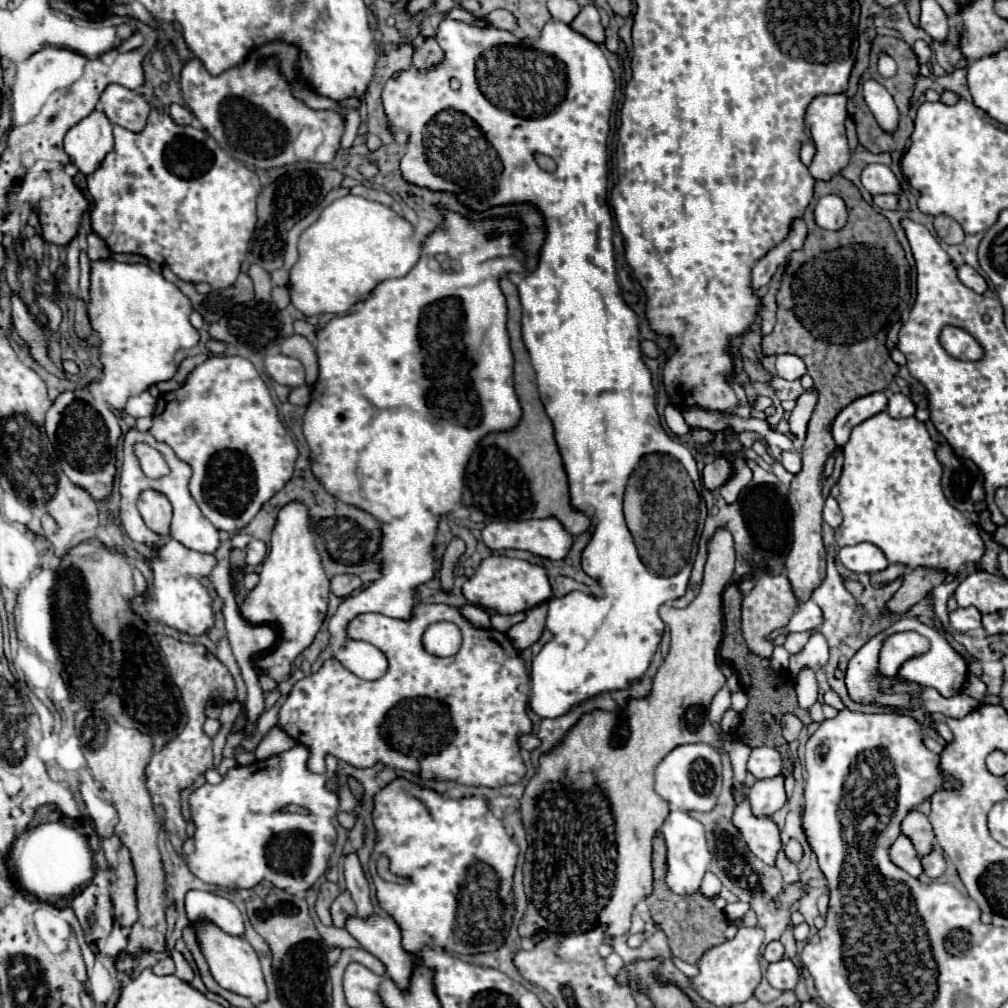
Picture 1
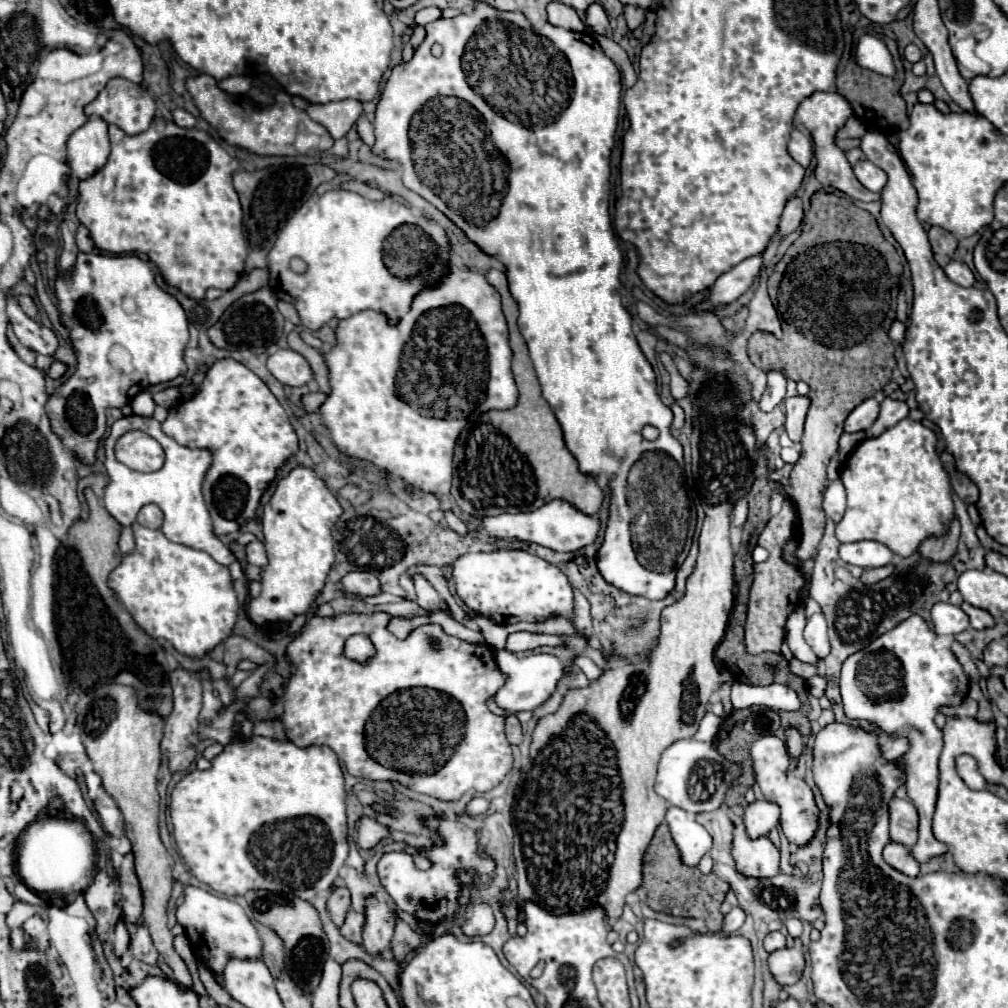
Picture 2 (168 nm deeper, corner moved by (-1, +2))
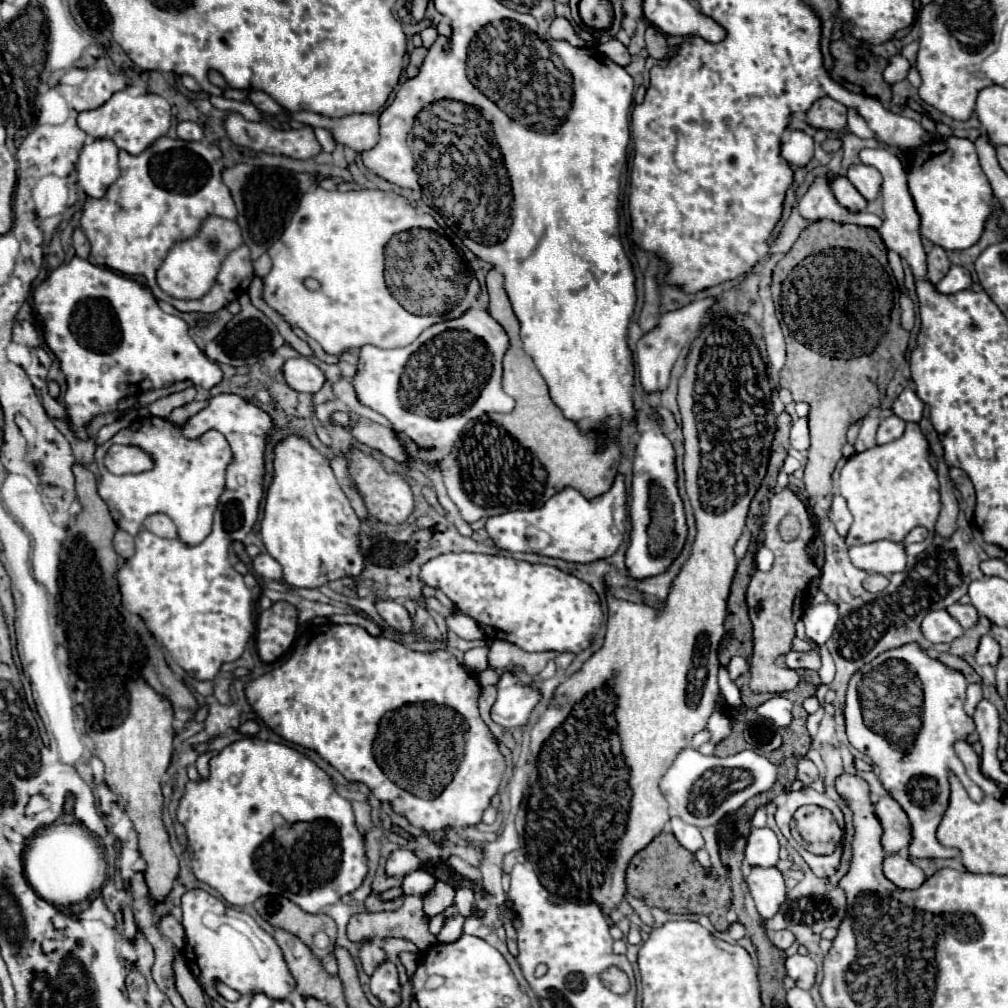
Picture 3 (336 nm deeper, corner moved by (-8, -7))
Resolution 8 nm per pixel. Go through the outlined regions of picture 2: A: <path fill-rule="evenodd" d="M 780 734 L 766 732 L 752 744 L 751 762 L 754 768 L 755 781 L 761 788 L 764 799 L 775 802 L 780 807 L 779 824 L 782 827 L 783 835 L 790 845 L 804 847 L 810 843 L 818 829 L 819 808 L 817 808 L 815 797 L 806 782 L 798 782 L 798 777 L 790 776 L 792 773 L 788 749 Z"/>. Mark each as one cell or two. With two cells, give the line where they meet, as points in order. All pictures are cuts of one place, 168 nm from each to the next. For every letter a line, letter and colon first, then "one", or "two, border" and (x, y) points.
A: one

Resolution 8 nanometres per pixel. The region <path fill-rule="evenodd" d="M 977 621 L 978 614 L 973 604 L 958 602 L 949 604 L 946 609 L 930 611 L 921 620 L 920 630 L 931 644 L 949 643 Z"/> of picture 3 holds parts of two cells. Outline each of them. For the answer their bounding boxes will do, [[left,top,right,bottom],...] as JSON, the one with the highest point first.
[[946,603,978,630],[921,609,963,644]]

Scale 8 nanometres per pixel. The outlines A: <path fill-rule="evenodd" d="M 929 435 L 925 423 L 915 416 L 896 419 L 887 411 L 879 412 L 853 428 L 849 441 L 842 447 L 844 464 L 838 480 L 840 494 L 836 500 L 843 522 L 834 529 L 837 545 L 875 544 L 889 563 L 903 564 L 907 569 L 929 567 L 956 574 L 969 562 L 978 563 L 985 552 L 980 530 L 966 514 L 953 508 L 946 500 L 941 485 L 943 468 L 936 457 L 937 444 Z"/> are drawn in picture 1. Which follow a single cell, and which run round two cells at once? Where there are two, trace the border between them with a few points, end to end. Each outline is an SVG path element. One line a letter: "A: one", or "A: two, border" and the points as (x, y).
A: one

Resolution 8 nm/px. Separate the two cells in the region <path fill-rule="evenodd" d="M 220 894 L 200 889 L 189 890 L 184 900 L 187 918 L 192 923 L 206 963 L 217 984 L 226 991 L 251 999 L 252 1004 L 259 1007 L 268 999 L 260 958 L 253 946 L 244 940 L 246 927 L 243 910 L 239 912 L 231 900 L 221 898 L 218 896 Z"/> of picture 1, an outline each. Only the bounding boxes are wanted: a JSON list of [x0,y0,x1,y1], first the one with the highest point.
[[184,890,244,937],[192,922,268,1007]]

